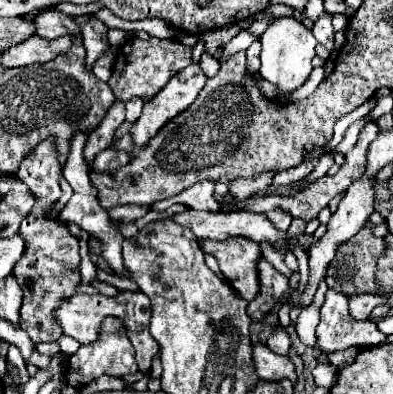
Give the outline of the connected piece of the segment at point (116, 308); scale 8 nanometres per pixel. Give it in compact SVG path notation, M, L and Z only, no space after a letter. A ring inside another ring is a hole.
M120 291L116 297L106 297L106 295L86 295L86 293L78 293L74 297L70 297L68 301L64 301L60 305L60 309L56 311L58 323L64 327L64 333L74 337L78 343L88 345L94 343L98 339L102 321L106 317L118 317L124 323L124 329L128 331L128 339L136 349L136 363L138 363L138 371L150 371L152 367L152 359L158 355L158 343L152 339L150 331L148 331L148 319L152 315L152 303L144 293L132 293L132 291Z

